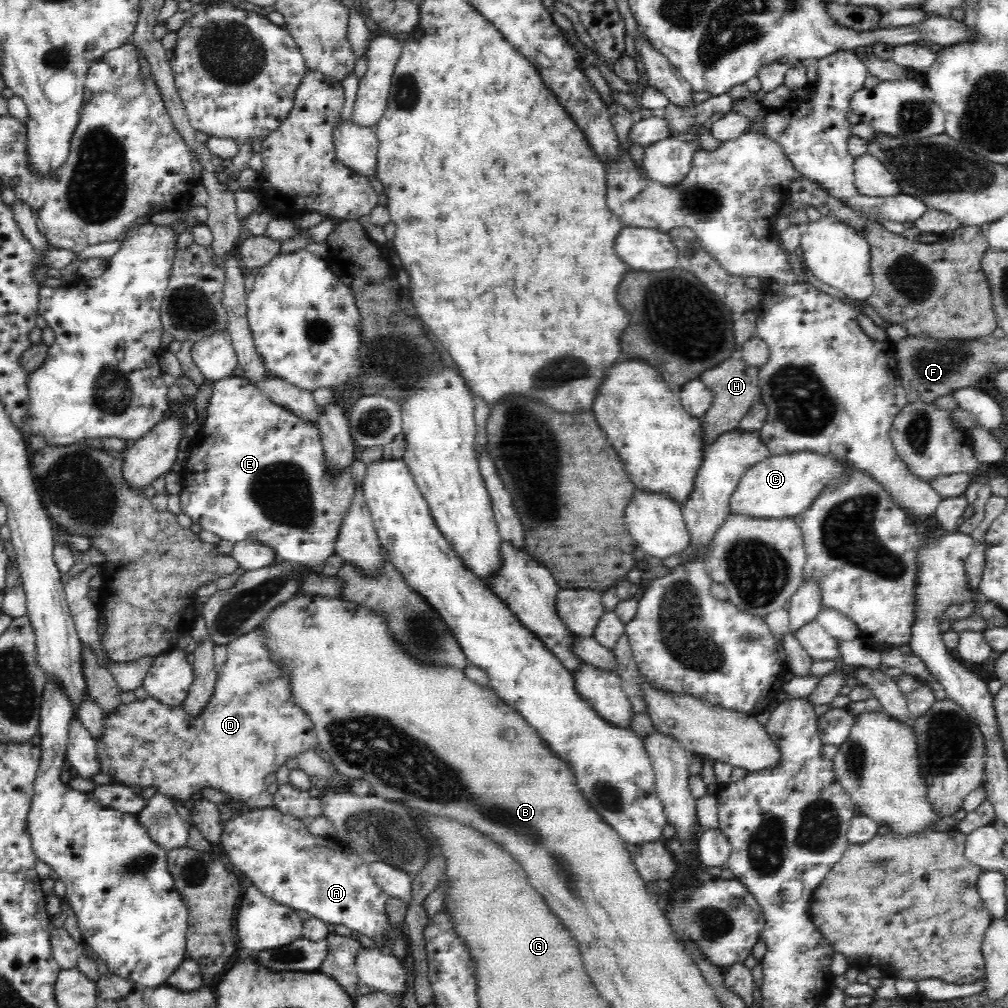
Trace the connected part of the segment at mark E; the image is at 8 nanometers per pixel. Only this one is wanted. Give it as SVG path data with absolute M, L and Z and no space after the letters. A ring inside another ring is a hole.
M232 374L222 380L213 381L212 398L210 398L207 412L206 426L201 425L202 434L199 434L200 438L204 438L204 440L196 440L192 444L192 452L190 452L190 458L188 458L189 462L185 464L185 467L180 472L185 480L185 488L178 494L181 511L186 516L189 516L193 523L200 524L201 528L214 533L220 539L233 543L240 543L242 540L247 539L251 542L262 543L274 549L275 556L282 561L305 566L309 572L322 575L326 561L334 555L334 544L339 534L340 520L342 520L344 512L347 512L348 504L350 504L352 494L354 494L352 472L350 472L349 466L343 473L335 477L334 475L328 475L318 426L316 424L304 423L304 419L300 419L300 416L296 416L292 411L274 404L272 400L266 397L266 394L262 393L256 385L252 384L244 376L237 377Z

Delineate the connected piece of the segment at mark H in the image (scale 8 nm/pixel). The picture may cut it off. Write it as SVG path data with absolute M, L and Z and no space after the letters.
M727 358L718 366L704 371L699 376L702 382L712 391L713 400L708 411L700 416L702 426L702 440L704 448L708 448L720 434L734 428L739 428L740 421L744 414L757 401L761 400L761 388L759 387L759 368L747 365L742 358Z

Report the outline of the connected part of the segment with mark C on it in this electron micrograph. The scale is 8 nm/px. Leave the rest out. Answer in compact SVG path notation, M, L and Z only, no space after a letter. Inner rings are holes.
M812 451L770 455L749 468L736 484L730 496L730 515L750 515L762 519L796 518L822 495L823 489L838 480L847 464L832 456Z

